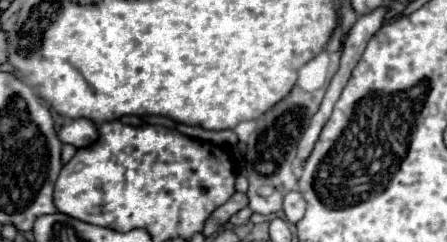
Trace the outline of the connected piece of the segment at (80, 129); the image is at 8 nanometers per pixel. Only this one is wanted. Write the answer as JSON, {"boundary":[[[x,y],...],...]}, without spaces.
{"boundary":[[[80,118],[80,120],[72,120],[70,124],[64,124],[58,136],[62,142],[68,142],[76,148],[84,148],[98,140],[98,128],[94,126],[92,120]]]}

